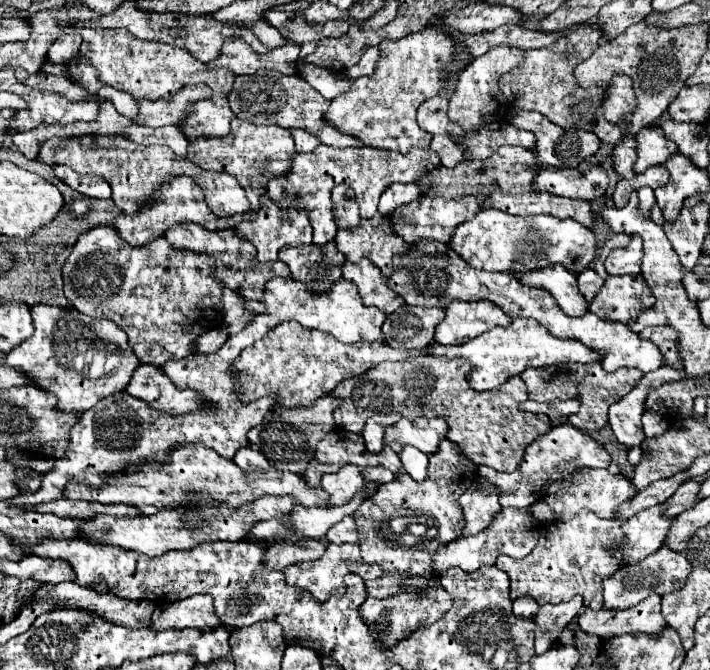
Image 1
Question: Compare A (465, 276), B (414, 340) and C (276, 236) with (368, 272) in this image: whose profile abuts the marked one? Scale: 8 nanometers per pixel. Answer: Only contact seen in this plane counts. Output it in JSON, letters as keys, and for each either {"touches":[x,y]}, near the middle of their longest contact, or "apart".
{"A":{"touches":[394,291]},"B":{"touches":[395,310]},"C":"apart"}

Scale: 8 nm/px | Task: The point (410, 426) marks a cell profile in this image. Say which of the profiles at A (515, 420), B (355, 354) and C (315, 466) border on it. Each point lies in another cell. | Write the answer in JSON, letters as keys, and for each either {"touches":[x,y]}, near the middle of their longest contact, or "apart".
{"A":{"touches":[430,417]},"B":"apart","C":{"touches":[390,448]}}

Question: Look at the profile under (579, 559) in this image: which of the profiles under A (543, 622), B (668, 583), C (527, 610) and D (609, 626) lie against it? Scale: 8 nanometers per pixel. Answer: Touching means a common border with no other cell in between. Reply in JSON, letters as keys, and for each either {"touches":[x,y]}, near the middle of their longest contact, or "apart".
{"A":{"touches":[566,601]},"B":{"touches":[602,585]},"C":{"touches":[529,595]},"D":{"touches":[593,608]}}

